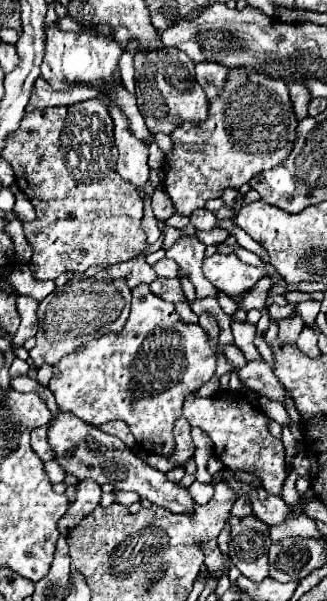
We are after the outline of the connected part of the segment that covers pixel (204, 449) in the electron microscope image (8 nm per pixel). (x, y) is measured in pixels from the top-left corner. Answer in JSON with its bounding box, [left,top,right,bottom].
[191,428,213,482]

